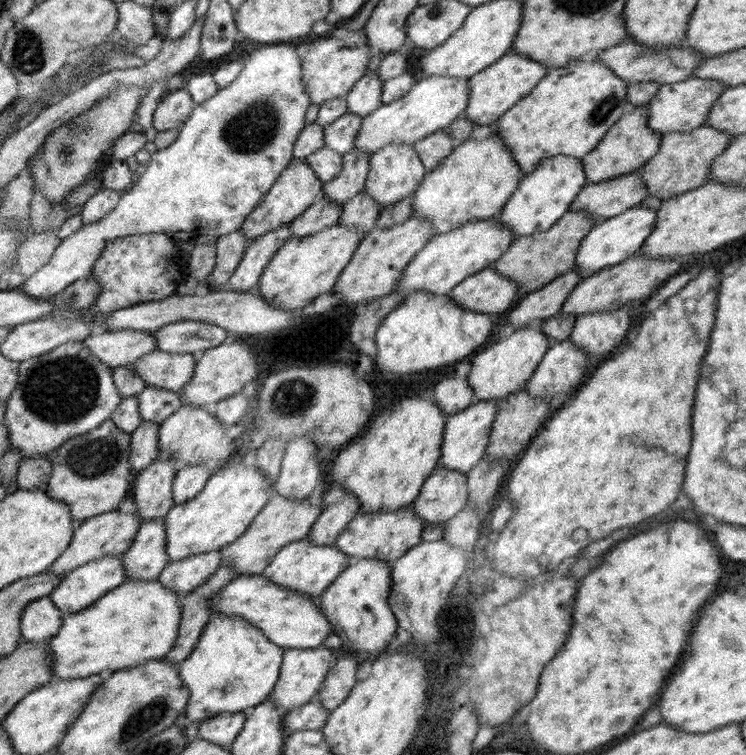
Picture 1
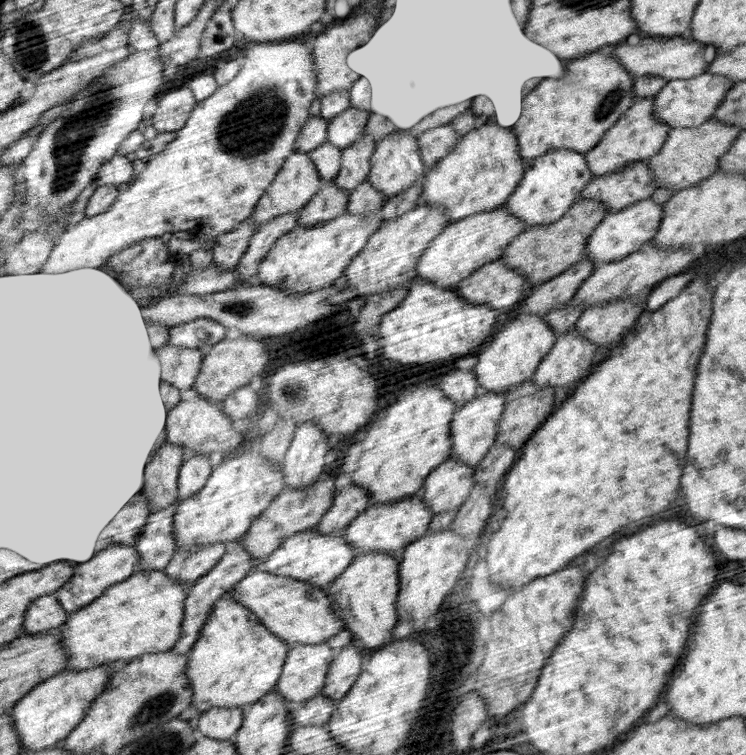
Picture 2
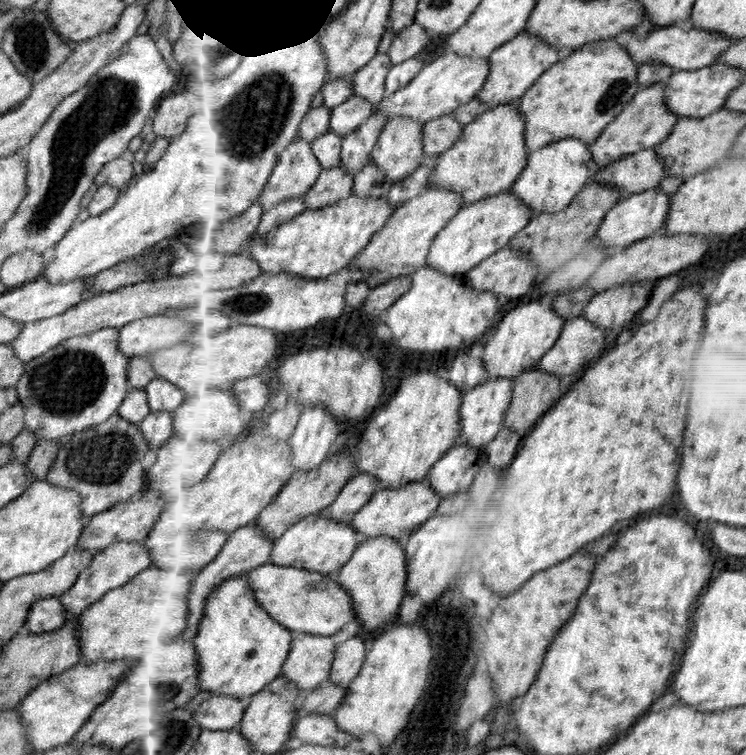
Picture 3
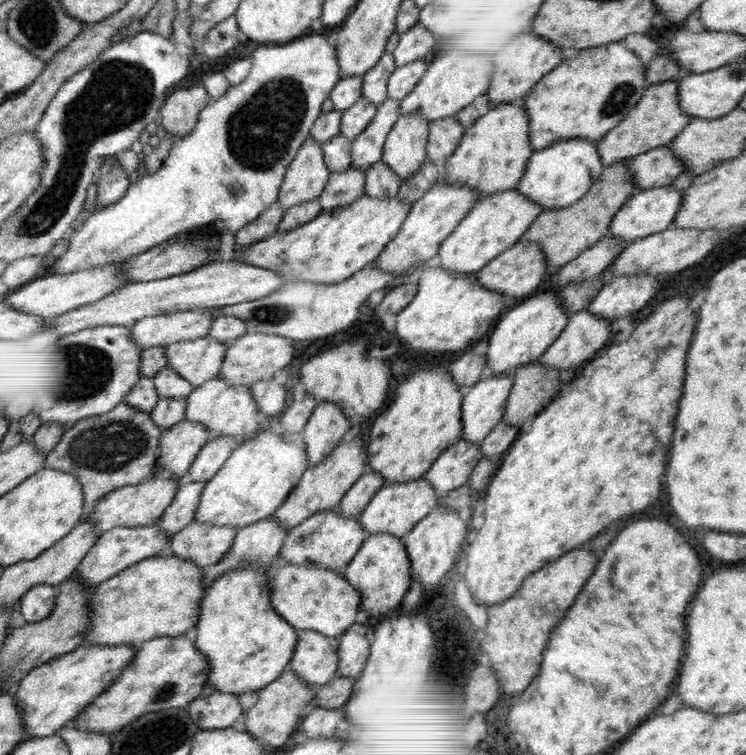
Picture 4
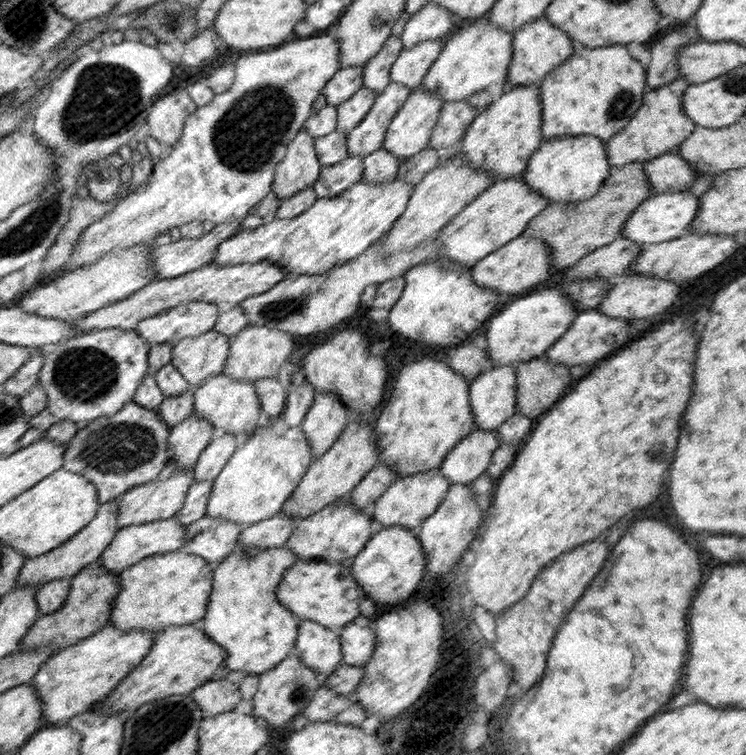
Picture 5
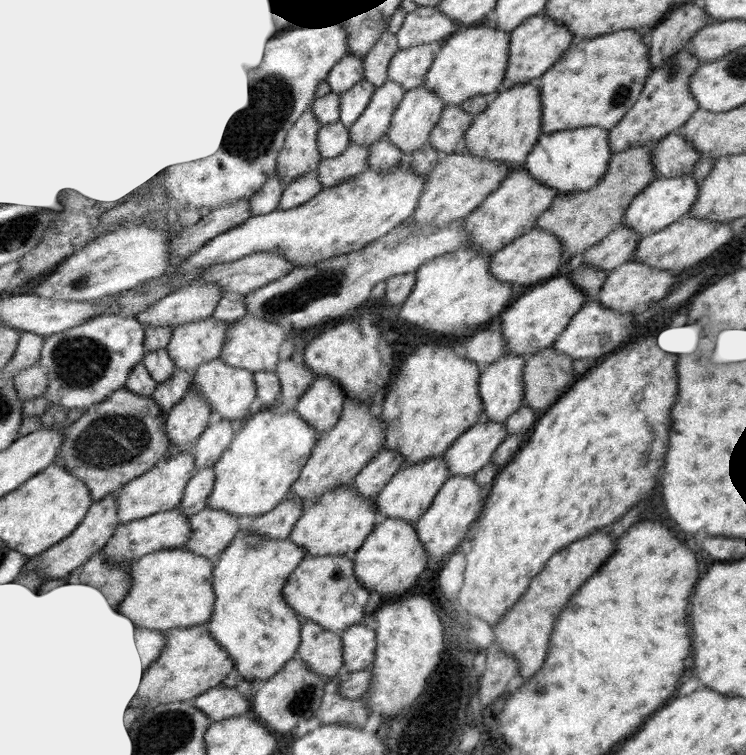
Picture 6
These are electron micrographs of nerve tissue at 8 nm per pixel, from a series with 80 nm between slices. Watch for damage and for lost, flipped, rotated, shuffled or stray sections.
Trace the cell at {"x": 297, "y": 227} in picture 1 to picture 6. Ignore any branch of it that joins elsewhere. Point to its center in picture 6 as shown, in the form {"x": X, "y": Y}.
{"x": 335, "y": 171}

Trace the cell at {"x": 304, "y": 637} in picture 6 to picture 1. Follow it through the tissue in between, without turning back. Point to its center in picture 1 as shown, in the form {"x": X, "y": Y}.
{"x": 303, "y": 671}

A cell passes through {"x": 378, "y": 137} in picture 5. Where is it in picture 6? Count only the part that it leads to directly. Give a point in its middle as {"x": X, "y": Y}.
{"x": 374, "y": 123}

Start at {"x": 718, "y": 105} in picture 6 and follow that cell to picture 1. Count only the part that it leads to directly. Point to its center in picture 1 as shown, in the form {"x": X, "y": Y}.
{"x": 684, "y": 106}

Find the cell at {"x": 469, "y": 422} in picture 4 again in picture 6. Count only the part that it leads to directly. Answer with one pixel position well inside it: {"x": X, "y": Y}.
{"x": 503, "y": 383}

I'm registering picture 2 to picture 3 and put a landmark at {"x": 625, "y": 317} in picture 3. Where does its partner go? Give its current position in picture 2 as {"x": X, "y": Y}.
{"x": 625, "y": 322}

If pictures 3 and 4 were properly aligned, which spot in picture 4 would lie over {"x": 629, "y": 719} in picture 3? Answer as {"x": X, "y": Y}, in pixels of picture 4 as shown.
{"x": 627, "y": 727}

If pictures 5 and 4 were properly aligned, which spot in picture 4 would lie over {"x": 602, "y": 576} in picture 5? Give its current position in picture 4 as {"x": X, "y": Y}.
{"x": 595, "y": 575}

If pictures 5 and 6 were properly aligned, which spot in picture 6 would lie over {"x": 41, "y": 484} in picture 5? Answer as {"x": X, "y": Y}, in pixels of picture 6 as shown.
{"x": 30, "y": 486}

